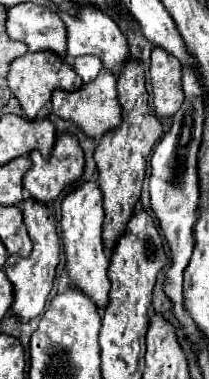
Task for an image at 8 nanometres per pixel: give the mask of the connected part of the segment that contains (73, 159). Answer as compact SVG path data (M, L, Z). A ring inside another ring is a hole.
M72 133L56 135L56 143L54 143L48 159L44 159L38 151L32 151L30 161L32 161L32 165L26 171L22 183L24 183L24 189L30 193L30 197L34 197L36 201L42 201L42 203L54 201L60 195L60 191L66 185L70 185L72 181L80 179L82 171L84 171L84 153L82 153L82 147L80 147L76 135L72 135Z

